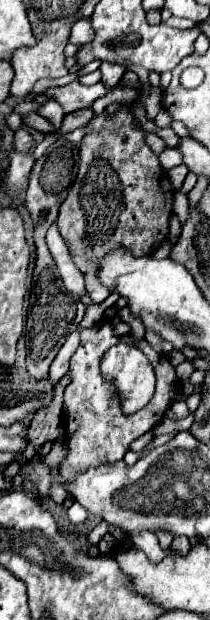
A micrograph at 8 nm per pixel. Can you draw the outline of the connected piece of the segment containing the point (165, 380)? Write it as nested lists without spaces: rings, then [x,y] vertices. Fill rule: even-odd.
[[[100,321],[94,327],[80,331],[80,345],[76,353],[70,359],[70,383],[64,391],[64,409],[66,409],[66,441],[70,453],[60,463],[60,473],[66,477],[74,477],[88,467],[98,467],[106,463],[116,463],[124,457],[124,453],[130,449],[130,443],[144,435],[146,431],[154,429],[166,415],[166,409],[170,405],[172,395],[176,393],[180,381],[174,373],[174,367],[168,361],[168,355],[156,353],[146,339],[134,339],[132,335],[116,335],[112,323]],[[118,343],[138,343],[138,349],[150,359],[154,373],[156,373],[156,391],[154,397],[146,407],[136,411],[134,415],[124,415],[120,407],[120,397],[116,395],[116,389],[108,379],[100,373],[100,361],[112,345]]]

